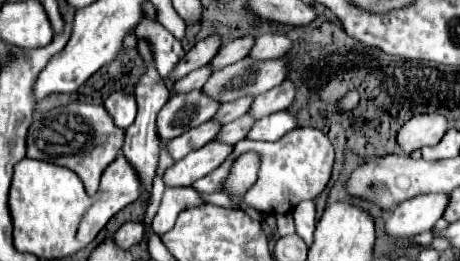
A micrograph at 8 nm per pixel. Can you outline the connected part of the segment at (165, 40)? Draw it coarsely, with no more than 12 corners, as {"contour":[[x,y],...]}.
{"contour":[[145,17],[135,27],[135,37],[153,41],[155,65],[167,81],[185,55],[159,21]]}

